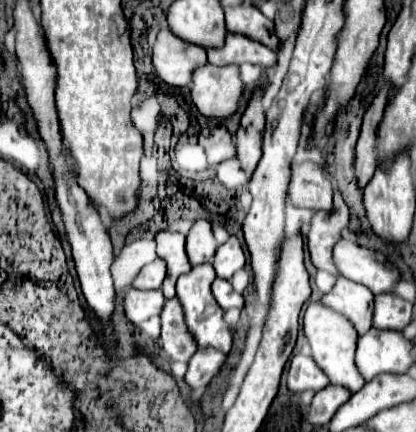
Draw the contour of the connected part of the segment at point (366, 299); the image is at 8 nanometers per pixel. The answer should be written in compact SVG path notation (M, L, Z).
M339 277L331 293L321 297L325 307L341 313L353 323L357 335L363 335L371 329L371 301L373 293L367 287L347 281L345 277Z

